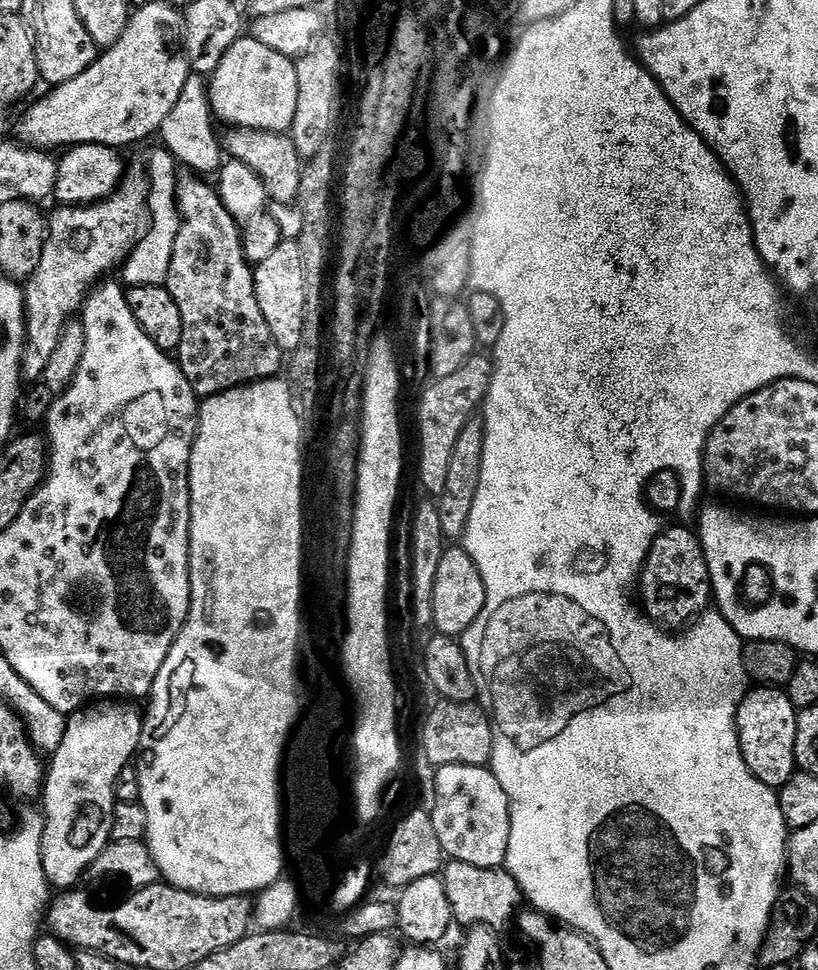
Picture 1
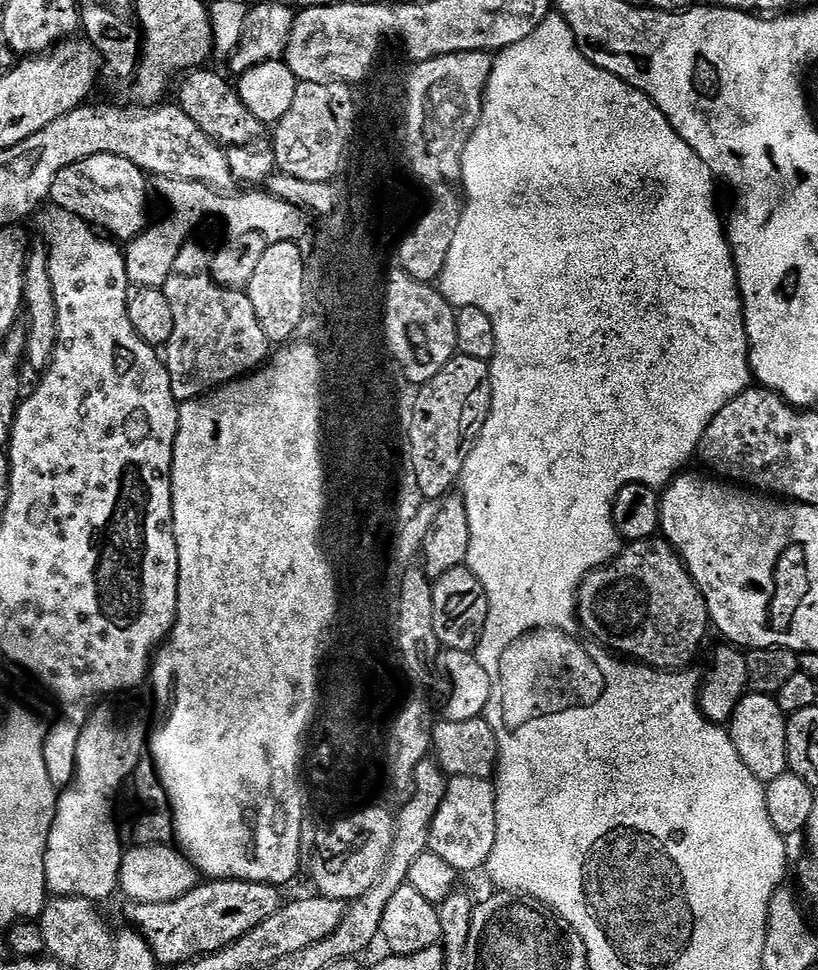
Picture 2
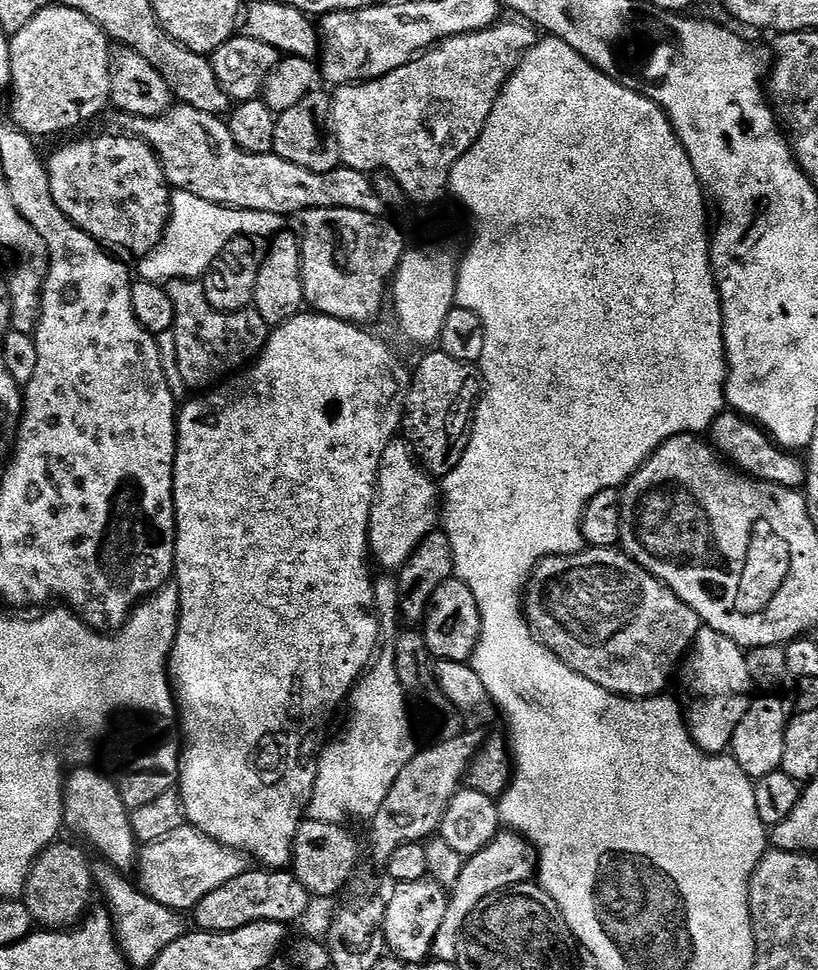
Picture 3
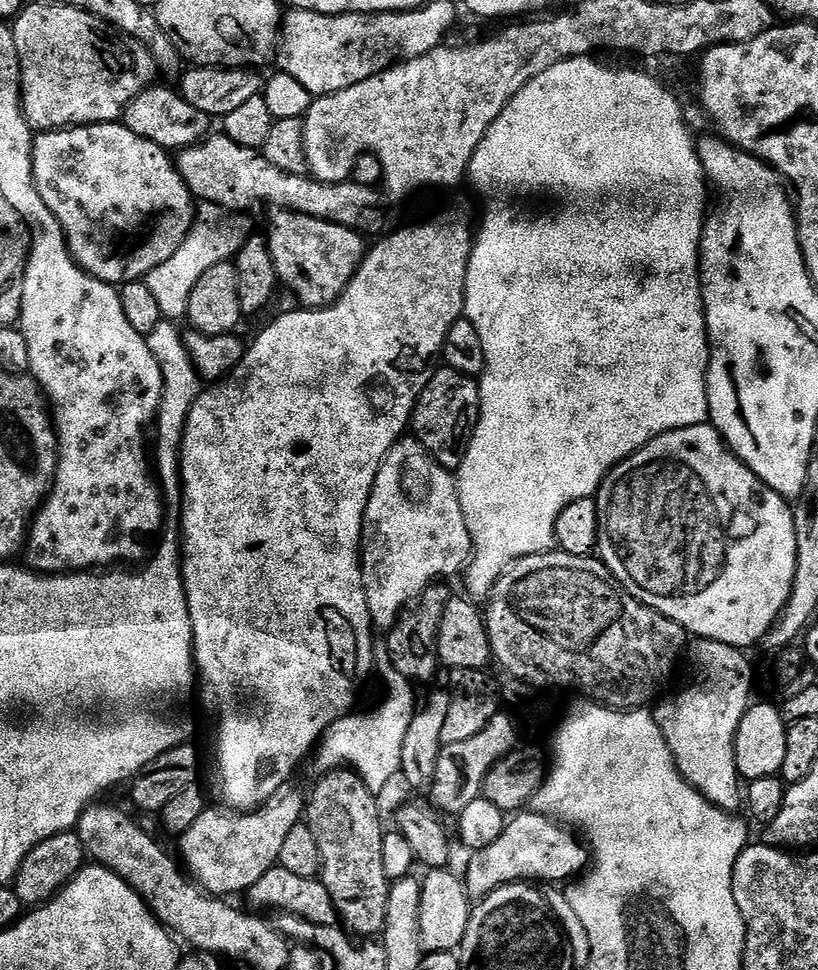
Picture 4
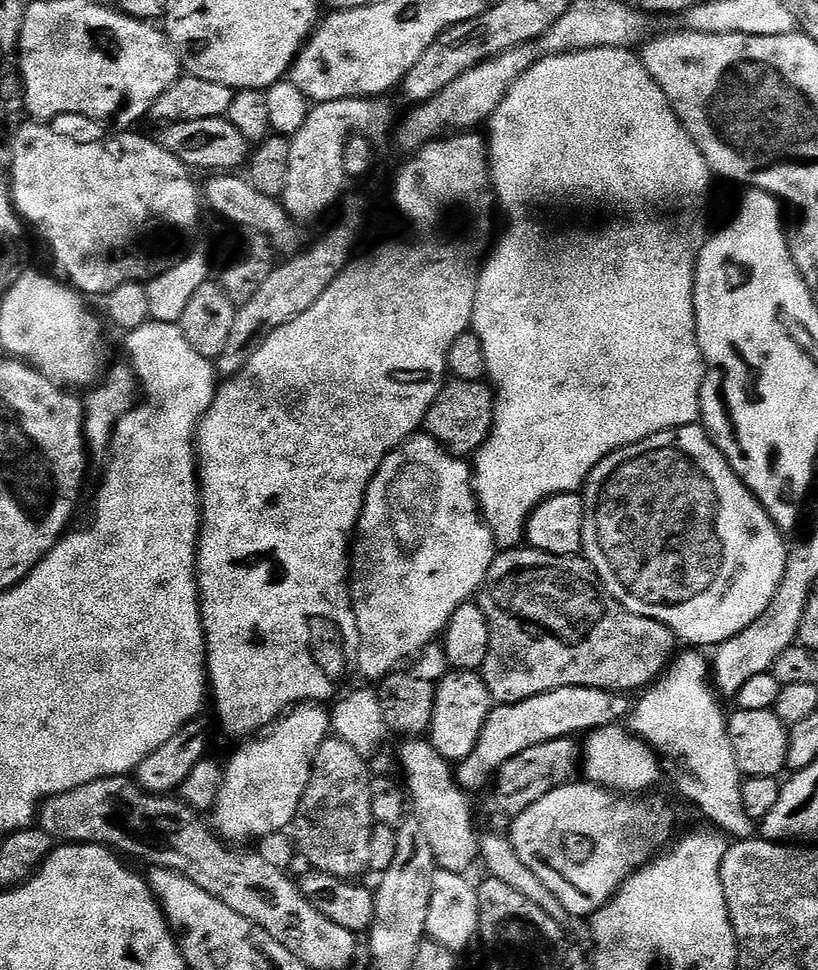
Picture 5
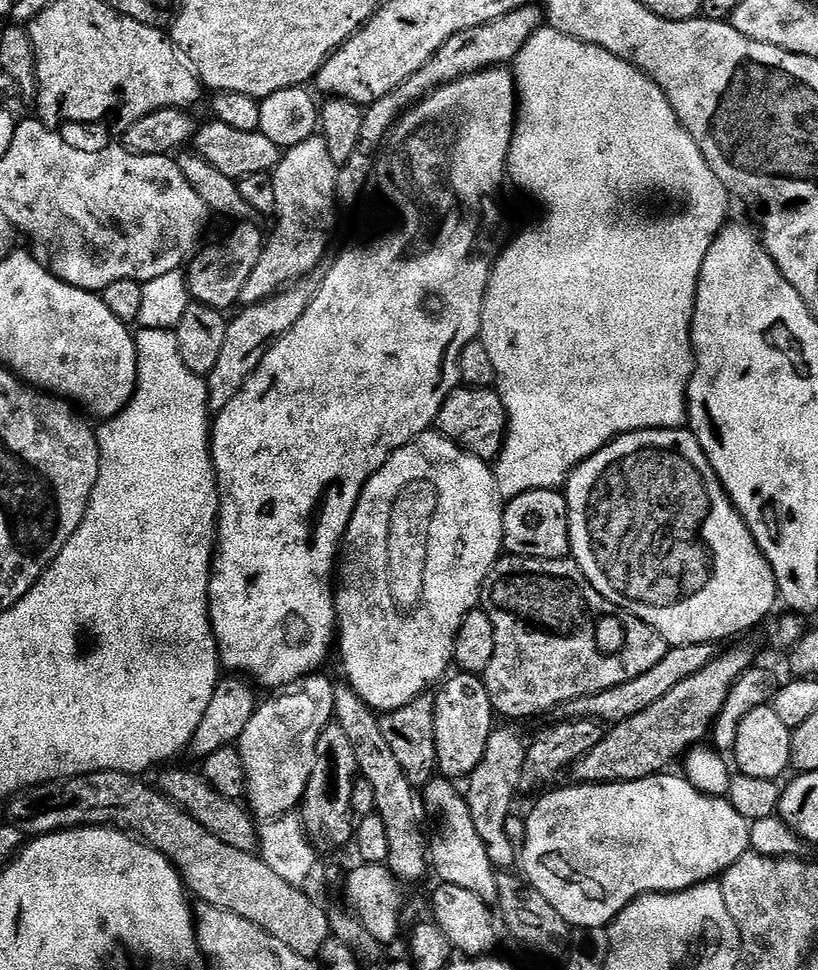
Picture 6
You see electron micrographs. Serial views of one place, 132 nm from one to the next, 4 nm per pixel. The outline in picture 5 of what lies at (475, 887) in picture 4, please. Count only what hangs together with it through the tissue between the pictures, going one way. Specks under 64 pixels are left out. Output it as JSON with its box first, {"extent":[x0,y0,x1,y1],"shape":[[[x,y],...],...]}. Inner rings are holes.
{"extent":[510,782,676,918],"shape":[[[569,782],[561,784],[560,787],[550,790],[550,794],[546,794],[546,798],[541,798],[538,802],[534,802],[534,806],[530,806],[530,810],[526,810],[522,814],[514,817],[510,824],[510,839],[517,851],[518,856],[554,892],[558,901],[562,902],[562,906],[568,911],[569,917],[585,916],[591,918],[596,915],[600,909],[608,905],[608,901],[620,891],[624,881],[643,868],[649,863],[661,850],[667,849],[673,843],[674,835],[672,831],[676,828],[676,812],[663,800],[660,796],[649,795],[647,798],[629,798],[627,795],[613,794],[609,789],[601,788],[598,784],[591,782],[583,782],[584,784],[576,784],[577,782]]]}

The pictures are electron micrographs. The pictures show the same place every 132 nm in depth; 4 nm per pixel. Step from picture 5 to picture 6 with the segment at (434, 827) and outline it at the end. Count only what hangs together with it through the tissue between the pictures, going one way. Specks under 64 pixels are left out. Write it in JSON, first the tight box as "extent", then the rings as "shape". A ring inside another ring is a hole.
{"extent":[422,776,498,904],"shape":[[[436,776],[429,780],[422,790],[422,802],[425,809],[432,815],[438,816],[444,824],[436,840],[433,839],[430,848],[430,866],[441,883],[459,886],[476,894],[478,898],[489,904],[498,899],[496,877],[498,870],[488,856],[484,842],[480,840],[478,832],[472,822],[465,795],[447,777]]]}

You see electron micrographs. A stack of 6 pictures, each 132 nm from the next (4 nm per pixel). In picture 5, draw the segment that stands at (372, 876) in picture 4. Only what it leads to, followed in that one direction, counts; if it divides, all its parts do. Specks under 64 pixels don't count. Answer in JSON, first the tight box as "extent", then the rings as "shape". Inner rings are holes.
{"extent":[290,734,374,880],"shape":[[[333,734],[322,742],[322,746],[318,746],[318,754],[314,754],[310,782],[306,786],[306,794],[302,794],[302,802],[298,802],[298,810],[296,817],[292,819],[290,832],[299,855],[305,856],[315,871],[334,874],[343,880],[363,877],[360,875],[369,871],[370,834],[374,821],[370,810],[372,776],[370,771],[368,772],[367,762],[369,761],[366,756],[359,753],[350,742]]]}

